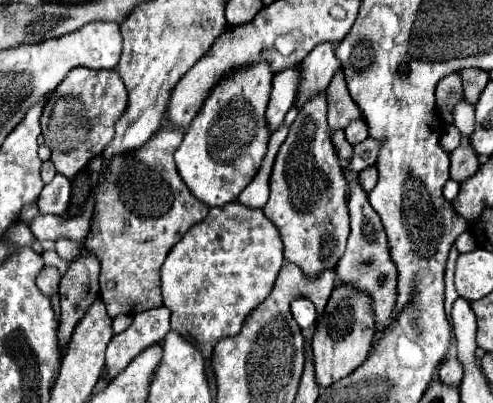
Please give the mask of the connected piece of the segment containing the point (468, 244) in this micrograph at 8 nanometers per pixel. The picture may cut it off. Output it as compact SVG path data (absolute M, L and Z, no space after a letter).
M465 230L465 232L457 238L455 246L457 246L457 250L459 250L461 254L463 254L463 252L471 252L471 250L477 248L477 246L475 246L475 240L473 240L473 236L471 236L469 230Z

